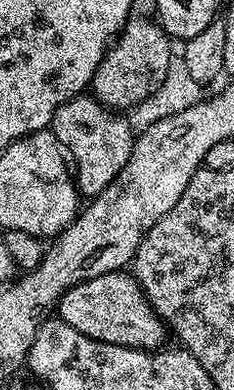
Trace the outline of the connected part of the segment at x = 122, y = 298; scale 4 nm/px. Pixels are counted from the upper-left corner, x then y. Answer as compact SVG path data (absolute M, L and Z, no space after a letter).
M117 270L105 276L93 276L93 280L78 282L69 288L59 298L57 318L93 340L134 350L154 352L169 338L167 327L149 304L138 280L130 273Z

